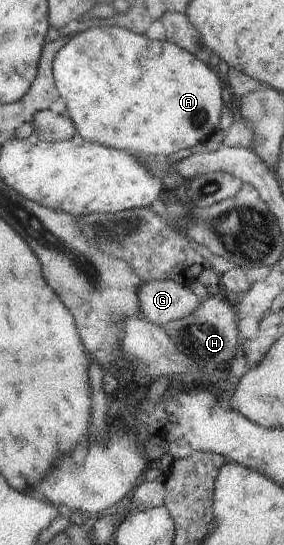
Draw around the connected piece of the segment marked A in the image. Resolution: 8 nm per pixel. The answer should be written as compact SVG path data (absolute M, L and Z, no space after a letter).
M94 27L78 32L60 49L53 72L56 86L68 103L68 117L84 141L134 152L138 157L160 154L170 157L206 142L218 130L225 106L222 90L227 84L196 54L167 40L148 39L134 29Z

